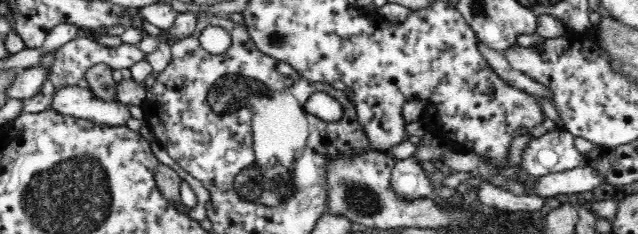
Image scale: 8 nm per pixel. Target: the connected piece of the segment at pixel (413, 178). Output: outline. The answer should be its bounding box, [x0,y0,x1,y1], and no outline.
[389,157,434,204]

